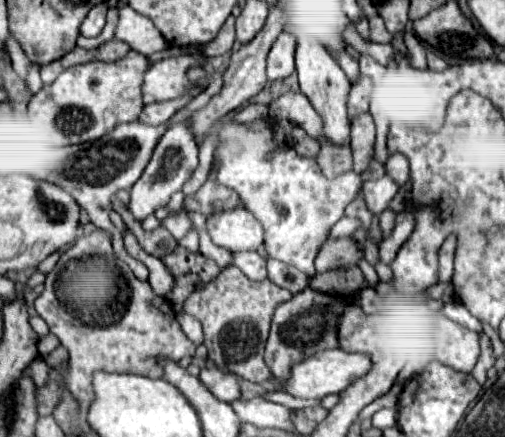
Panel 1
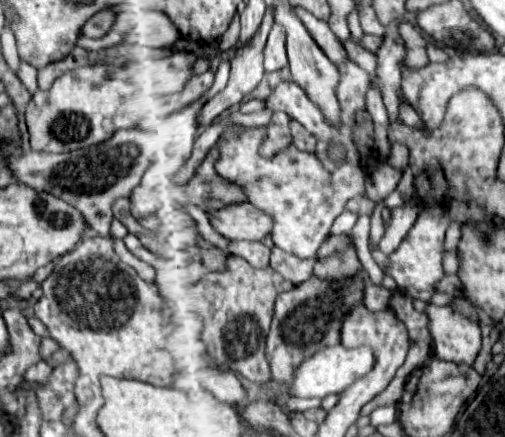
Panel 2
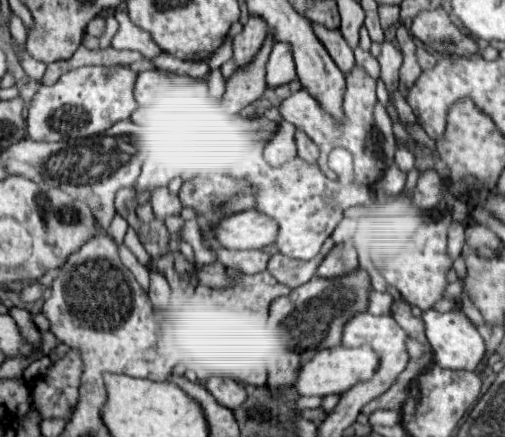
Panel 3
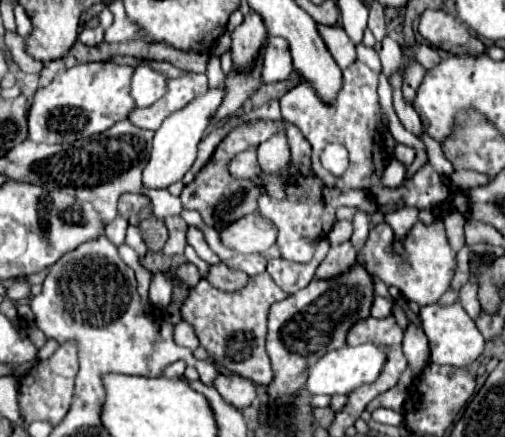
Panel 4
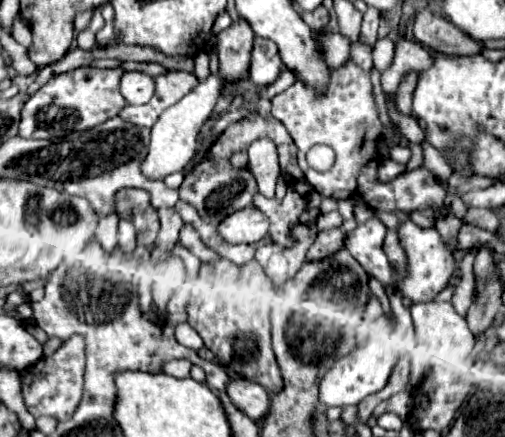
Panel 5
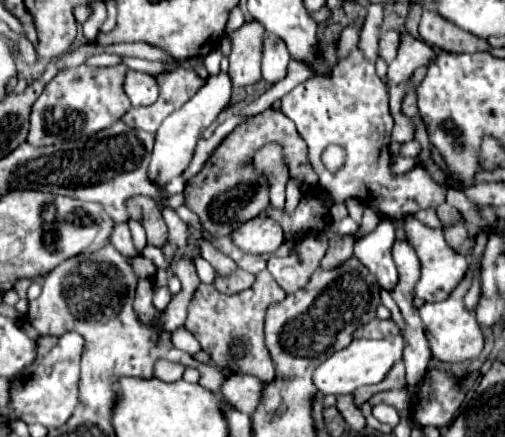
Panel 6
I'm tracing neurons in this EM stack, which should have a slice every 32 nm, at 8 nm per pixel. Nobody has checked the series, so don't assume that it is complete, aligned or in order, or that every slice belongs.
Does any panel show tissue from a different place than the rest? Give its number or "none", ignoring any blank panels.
none

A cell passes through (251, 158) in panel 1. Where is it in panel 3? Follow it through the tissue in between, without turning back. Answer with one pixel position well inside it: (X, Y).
(308, 204)

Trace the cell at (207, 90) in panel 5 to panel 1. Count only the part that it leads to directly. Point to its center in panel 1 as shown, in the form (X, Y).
(175, 159)

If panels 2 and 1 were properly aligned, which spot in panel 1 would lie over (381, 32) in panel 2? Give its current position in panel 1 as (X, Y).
(388, 40)

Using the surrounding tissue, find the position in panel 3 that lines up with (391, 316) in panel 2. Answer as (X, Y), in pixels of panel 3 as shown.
(390, 321)

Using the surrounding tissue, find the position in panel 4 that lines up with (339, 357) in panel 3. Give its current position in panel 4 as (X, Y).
(342, 358)

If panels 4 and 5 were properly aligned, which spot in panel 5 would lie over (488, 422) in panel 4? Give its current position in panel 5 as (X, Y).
(488, 420)

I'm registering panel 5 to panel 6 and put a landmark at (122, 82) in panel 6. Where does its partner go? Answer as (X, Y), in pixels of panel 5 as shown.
(115, 83)

